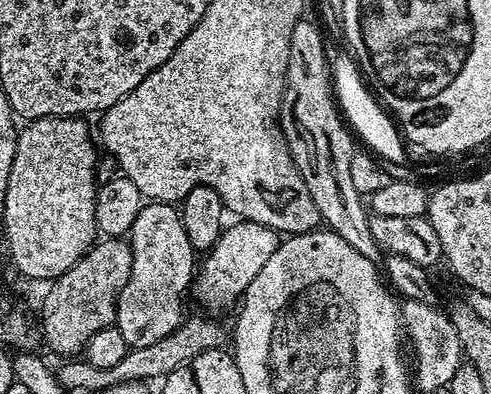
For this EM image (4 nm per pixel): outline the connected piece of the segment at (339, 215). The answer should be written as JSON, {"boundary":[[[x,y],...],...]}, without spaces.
{"boundary":[[[308,17],[294,25],[294,33],[290,33],[290,61],[288,62],[288,81],[284,84],[284,100],[280,106],[280,128],[288,142],[290,153],[302,173],[302,181],[306,181],[306,189],[310,189],[310,197],[314,197],[314,205],[318,205],[318,213],[326,224],[327,230],[333,231],[346,245],[350,245],[366,261],[377,265],[383,264],[386,253],[381,250],[378,241],[374,241],[374,233],[370,233],[370,211],[365,200],[354,189],[350,178],[350,157],[354,150],[354,135],[346,122],[334,94],[332,72],[327,63],[326,39],[316,23],[311,23]]]}

